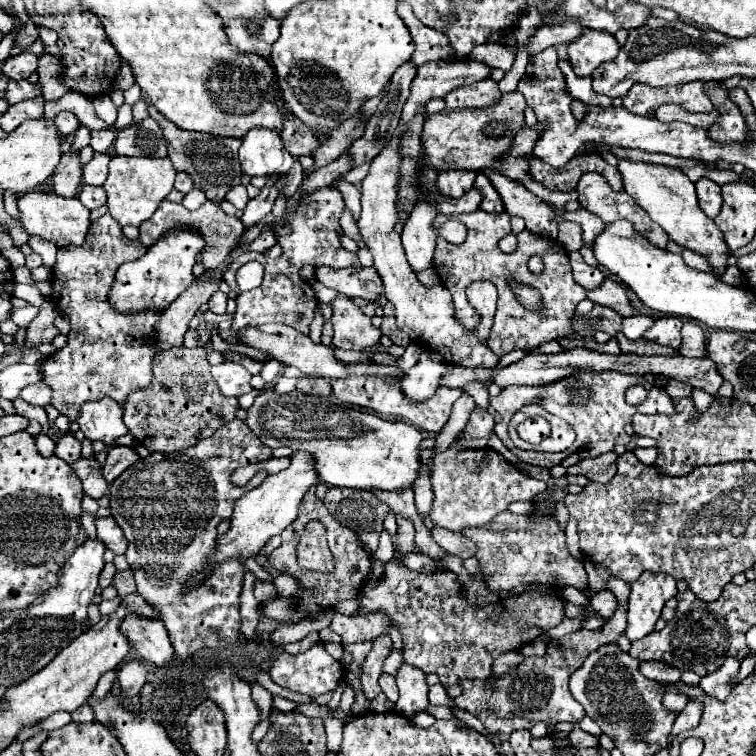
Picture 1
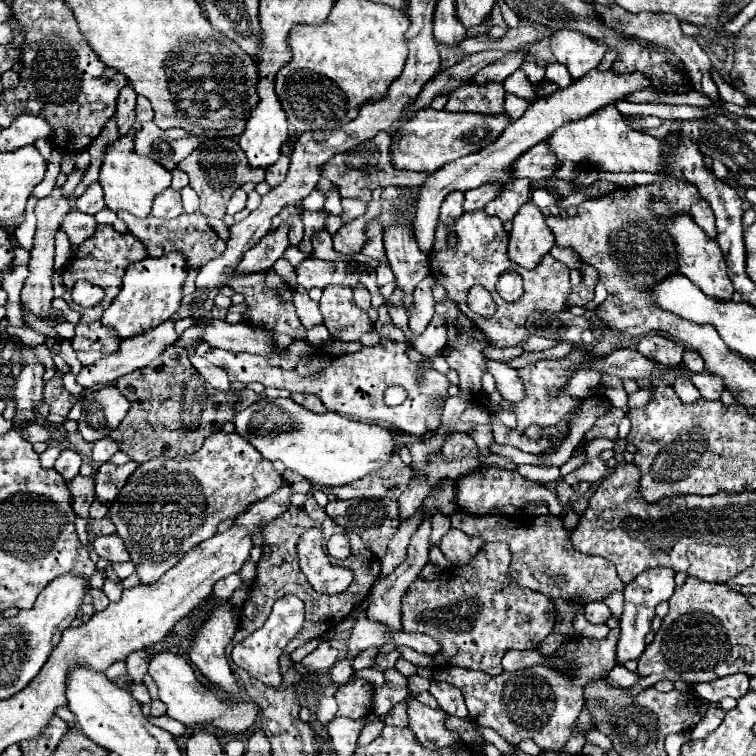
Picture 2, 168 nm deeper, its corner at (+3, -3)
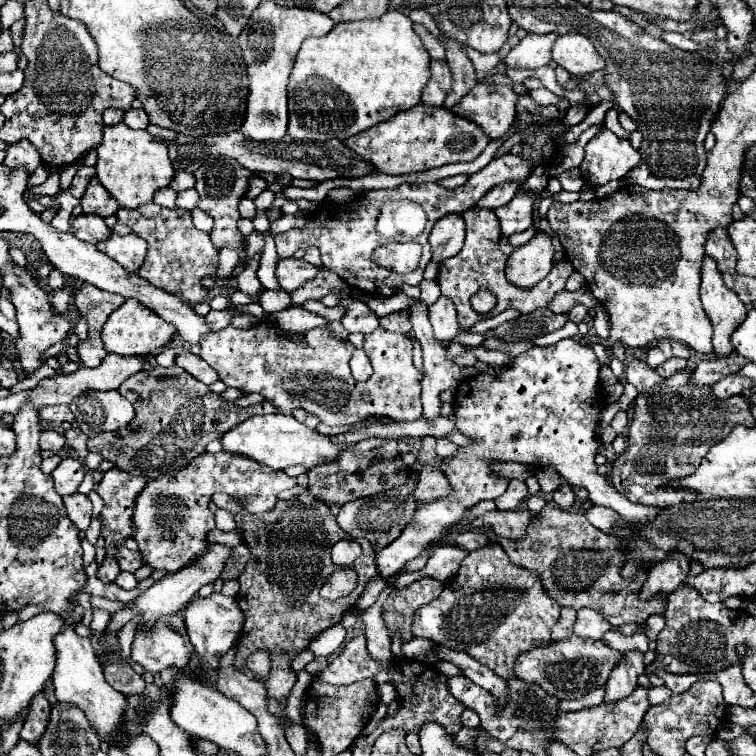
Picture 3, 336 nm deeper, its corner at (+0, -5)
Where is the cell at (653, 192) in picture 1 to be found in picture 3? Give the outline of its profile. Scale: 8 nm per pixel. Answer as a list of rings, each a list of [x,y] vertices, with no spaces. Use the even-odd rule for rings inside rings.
[[[707,254],[703,256],[701,266],[701,302],[713,322],[715,352],[723,356],[731,354],[733,346],[729,342],[729,334],[741,324],[741,318],[745,318],[747,308],[739,300],[739,296],[725,286],[715,258]]]

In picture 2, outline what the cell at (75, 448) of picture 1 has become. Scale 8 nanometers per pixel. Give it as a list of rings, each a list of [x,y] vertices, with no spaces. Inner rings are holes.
[[[64,450],[54,464],[54,470],[58,470],[58,474],[62,474],[66,482],[70,482],[80,472],[80,466],[82,466],[82,456],[72,450]]]

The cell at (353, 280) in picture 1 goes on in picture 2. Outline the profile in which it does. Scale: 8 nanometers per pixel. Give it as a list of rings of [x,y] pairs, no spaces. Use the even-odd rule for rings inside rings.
[[[306,256],[296,266],[296,280],[306,290],[310,290],[310,288],[324,288],[334,278],[332,274],[334,274],[334,262],[318,260],[314,256]]]

